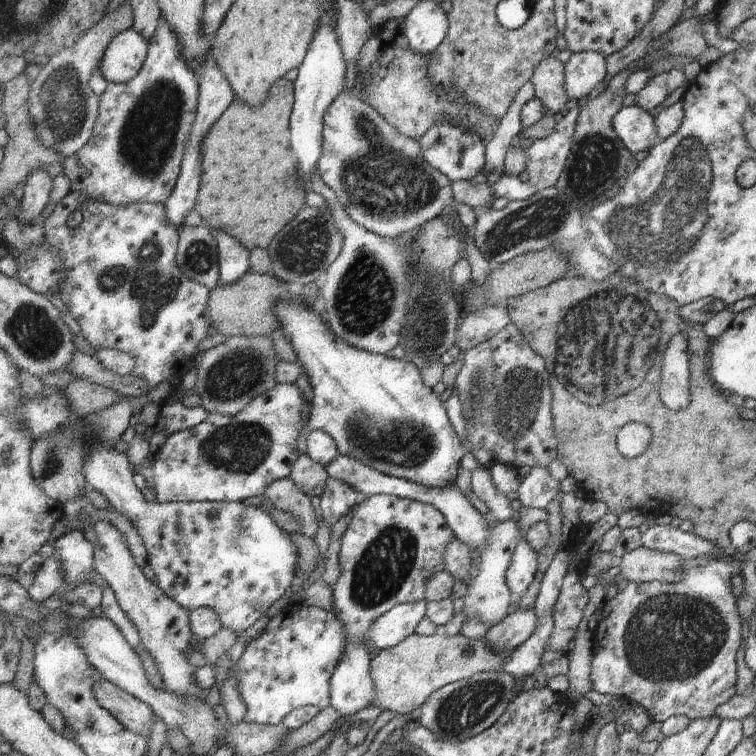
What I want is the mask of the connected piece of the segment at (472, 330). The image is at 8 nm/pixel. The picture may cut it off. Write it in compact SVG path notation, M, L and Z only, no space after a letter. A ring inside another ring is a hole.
M505 305L468 312L457 331L456 345L462 352L488 342L512 323Z

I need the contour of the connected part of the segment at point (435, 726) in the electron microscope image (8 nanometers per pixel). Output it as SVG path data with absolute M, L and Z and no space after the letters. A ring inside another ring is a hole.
M484 672L443 688L422 704L420 724L435 732L443 740L463 742L491 728L507 712L515 694L517 681L505 672Z

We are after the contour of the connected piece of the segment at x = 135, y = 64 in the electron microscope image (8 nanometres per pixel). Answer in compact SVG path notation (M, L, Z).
M133 28L115 35L101 60L104 77L114 83L133 80L142 71L149 48L150 41Z

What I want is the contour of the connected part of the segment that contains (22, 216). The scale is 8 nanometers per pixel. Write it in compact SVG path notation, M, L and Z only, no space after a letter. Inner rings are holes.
M35 170L24 185L22 207L18 214L21 224L35 224L34 220L45 210L45 206L51 200L51 191L54 187L54 179L47 170Z

